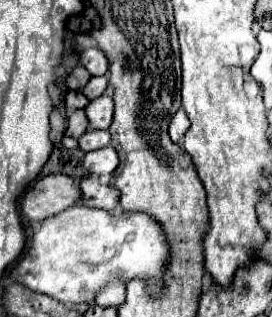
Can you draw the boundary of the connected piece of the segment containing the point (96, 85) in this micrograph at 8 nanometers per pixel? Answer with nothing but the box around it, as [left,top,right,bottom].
[84,77,108,99]

